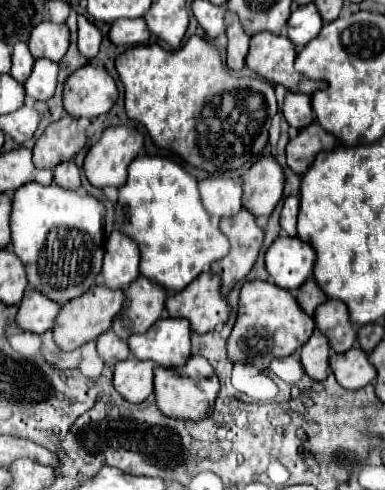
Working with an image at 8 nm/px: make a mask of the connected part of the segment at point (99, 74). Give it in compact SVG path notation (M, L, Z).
M86 64L64 82L64 110L74 118L96 118L106 114L116 100L116 82L104 66Z

